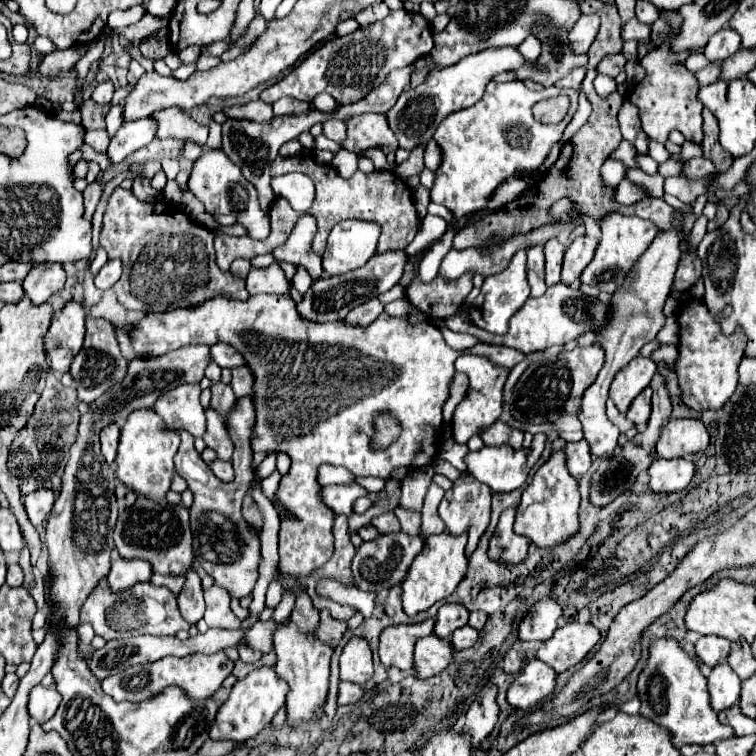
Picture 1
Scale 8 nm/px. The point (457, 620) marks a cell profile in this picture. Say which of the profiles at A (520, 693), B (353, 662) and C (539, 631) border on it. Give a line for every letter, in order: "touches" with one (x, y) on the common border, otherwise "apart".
A: apart
B: apart
C: apart

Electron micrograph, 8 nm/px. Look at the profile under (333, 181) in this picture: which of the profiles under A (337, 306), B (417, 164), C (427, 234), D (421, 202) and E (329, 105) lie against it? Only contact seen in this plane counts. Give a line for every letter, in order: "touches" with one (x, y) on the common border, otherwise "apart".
A: touches (391, 250)
B: touches (399, 177)
C: touches (411, 240)
D: touches (414, 205)
E: apart

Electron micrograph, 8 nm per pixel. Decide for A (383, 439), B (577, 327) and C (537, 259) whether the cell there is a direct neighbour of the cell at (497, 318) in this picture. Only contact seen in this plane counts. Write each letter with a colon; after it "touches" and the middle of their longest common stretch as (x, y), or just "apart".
A: apart
B: touches (507, 324)
C: touches (527, 272)

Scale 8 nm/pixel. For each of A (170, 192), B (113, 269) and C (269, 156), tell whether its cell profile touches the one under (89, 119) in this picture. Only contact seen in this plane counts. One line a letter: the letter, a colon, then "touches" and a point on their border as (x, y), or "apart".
A: apart
B: apart
C: apart

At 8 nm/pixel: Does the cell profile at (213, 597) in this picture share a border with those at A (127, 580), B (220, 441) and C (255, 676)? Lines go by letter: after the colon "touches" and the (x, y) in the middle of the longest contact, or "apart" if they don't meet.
A: apart
B: apart
C: apart

